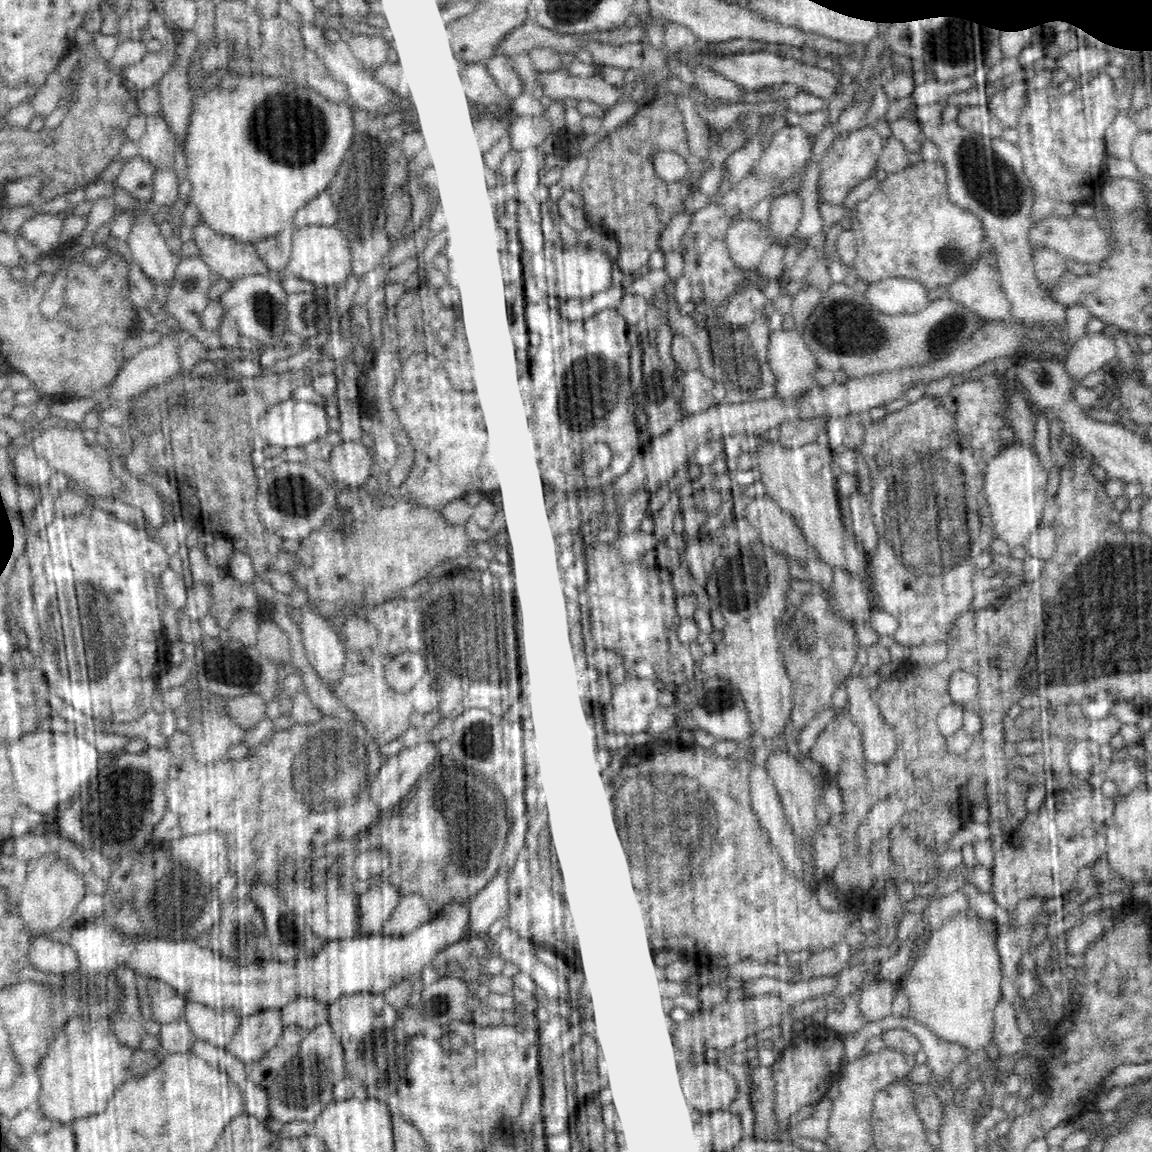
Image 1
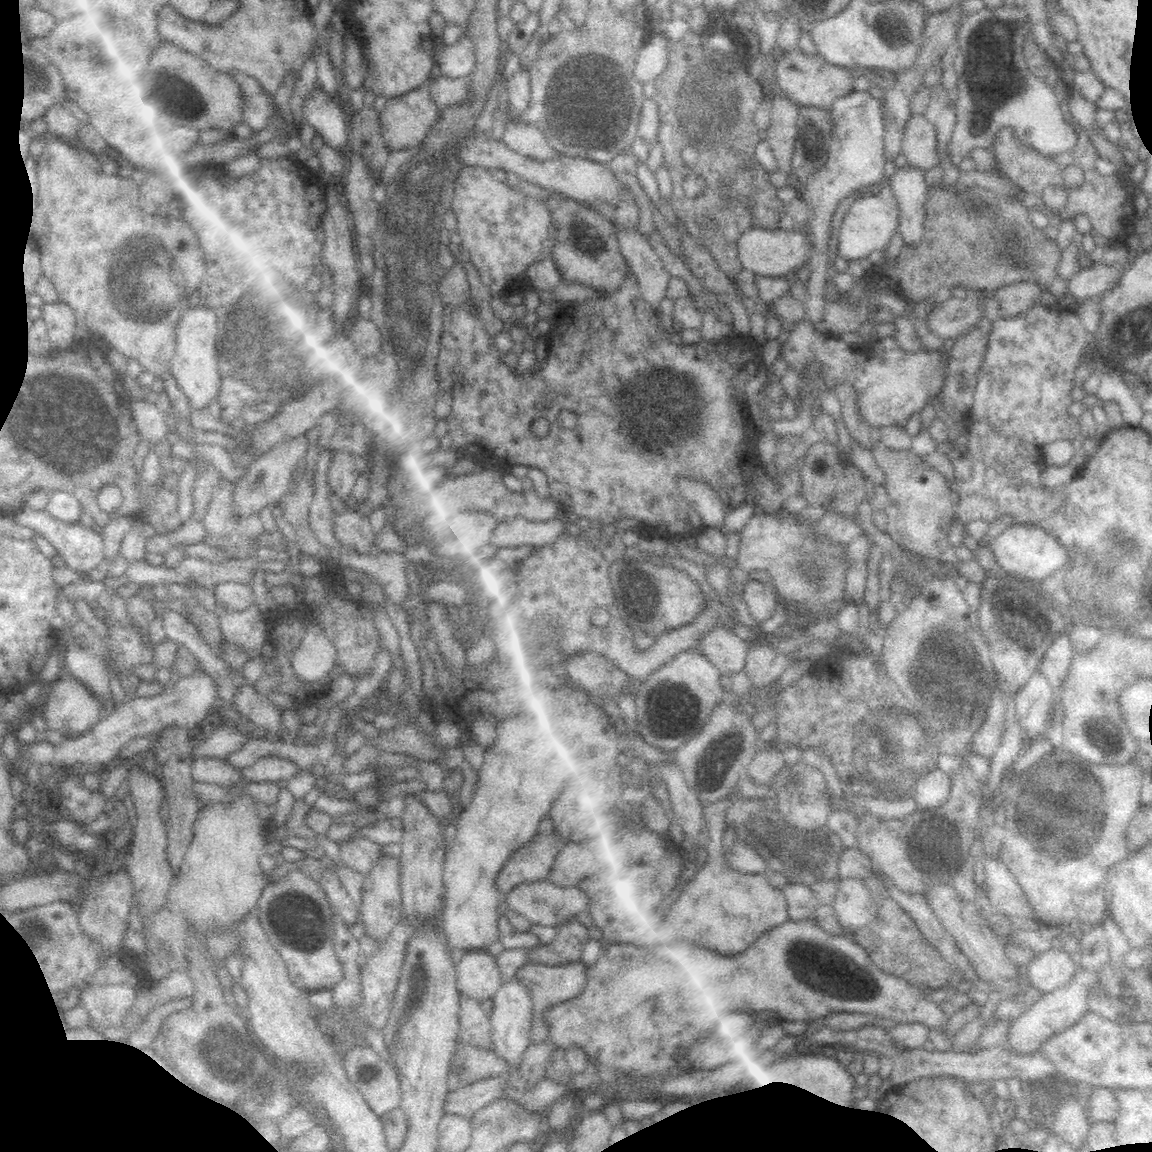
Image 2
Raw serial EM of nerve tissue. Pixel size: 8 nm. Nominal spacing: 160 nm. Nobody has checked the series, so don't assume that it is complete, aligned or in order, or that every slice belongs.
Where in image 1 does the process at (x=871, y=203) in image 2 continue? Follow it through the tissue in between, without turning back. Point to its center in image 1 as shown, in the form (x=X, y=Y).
(x=293, y=423)

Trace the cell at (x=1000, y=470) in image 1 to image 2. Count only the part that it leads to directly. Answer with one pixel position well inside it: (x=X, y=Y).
(x=194, y=364)

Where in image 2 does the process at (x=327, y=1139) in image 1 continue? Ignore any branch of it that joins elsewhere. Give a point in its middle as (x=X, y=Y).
(x=728, y=912)

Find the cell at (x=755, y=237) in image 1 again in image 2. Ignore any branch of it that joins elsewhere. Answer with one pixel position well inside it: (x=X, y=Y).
(x=458, y=61)

